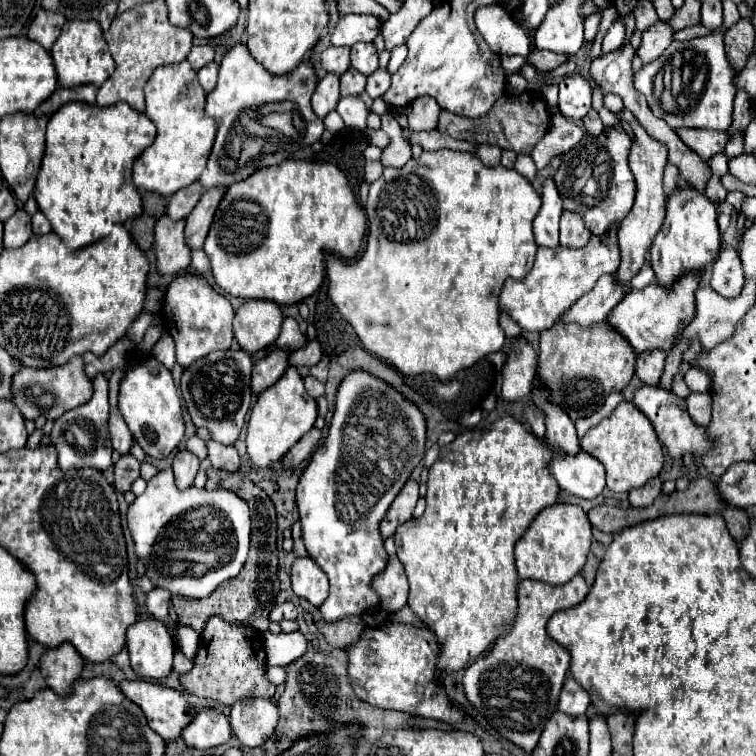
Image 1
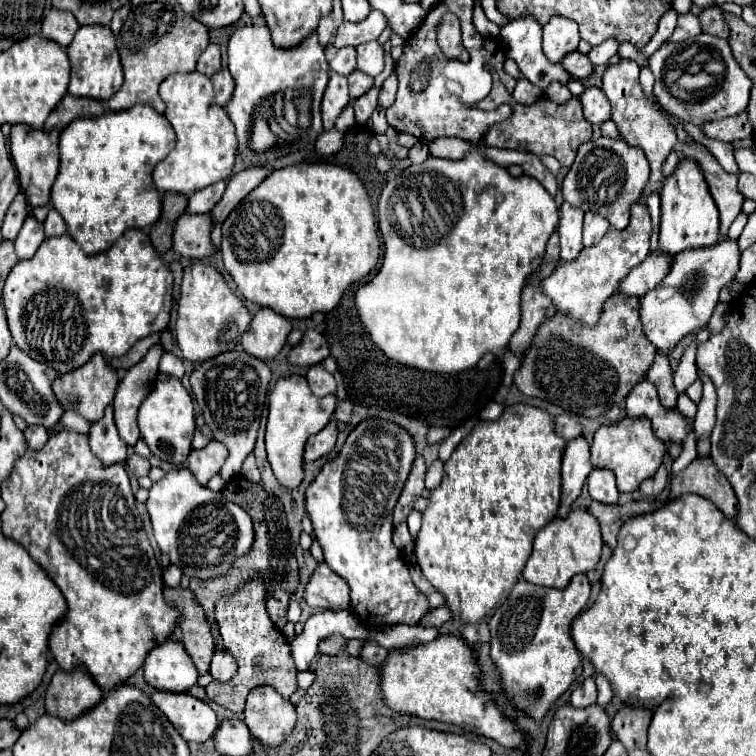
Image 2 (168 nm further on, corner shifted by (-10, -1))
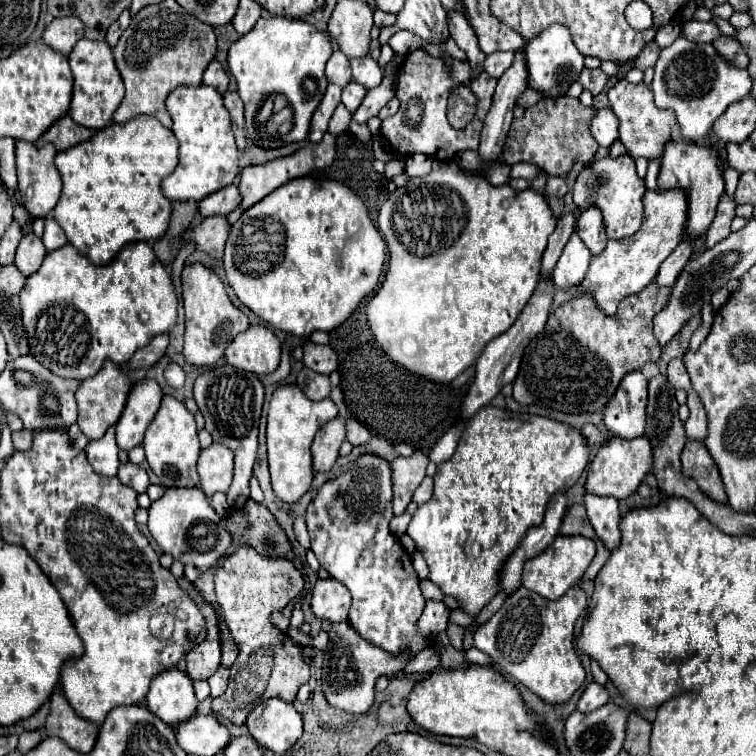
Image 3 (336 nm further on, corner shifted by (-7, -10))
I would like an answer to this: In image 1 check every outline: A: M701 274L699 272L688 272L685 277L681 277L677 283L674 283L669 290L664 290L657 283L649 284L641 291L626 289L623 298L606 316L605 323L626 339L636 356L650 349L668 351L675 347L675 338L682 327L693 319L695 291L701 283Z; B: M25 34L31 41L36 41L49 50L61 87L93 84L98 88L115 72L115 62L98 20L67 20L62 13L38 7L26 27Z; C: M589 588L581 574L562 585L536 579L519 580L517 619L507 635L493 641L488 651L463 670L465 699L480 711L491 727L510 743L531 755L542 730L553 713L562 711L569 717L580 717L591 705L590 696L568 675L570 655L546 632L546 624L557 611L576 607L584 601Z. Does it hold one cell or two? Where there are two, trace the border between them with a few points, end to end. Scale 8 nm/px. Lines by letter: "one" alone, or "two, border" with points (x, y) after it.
A: one
B: two, border (67, 20), (58, 35), (49, 50)
C: two, border (568, 675), (561, 686), (557, 709)

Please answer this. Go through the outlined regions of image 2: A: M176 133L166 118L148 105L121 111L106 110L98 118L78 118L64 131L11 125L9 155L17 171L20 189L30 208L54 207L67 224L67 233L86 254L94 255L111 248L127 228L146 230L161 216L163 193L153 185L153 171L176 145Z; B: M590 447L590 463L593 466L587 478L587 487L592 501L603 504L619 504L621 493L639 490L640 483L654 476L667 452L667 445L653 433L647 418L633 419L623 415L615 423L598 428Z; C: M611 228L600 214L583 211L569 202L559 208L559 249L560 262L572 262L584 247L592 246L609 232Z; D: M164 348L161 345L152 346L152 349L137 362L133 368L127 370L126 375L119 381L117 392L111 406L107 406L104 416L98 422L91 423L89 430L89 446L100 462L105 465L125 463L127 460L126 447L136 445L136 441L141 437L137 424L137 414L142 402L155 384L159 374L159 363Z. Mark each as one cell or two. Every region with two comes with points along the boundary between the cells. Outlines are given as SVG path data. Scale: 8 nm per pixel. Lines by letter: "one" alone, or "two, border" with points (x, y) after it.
A: two, border (61, 131), (58, 137), (58, 171), (50, 188), (51, 204)
B: two, border (593, 469), (596, 467), (607, 468), (615, 477), (615, 486), (620, 493)
C: two, border (585, 211), (582, 216), (582, 243), (585, 246)
D: two, border (112, 405), (112, 415), (118, 435), (127, 445)

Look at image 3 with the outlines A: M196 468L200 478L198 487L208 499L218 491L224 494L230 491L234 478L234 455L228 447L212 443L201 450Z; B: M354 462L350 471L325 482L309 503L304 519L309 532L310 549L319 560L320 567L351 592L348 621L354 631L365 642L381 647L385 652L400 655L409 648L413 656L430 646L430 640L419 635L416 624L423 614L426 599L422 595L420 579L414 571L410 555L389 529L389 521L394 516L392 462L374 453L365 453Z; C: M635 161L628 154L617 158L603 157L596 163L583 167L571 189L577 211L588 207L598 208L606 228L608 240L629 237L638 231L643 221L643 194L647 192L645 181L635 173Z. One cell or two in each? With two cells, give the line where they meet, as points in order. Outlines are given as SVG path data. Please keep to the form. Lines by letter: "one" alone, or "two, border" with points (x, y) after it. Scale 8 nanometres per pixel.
A: one
B: one
C: one

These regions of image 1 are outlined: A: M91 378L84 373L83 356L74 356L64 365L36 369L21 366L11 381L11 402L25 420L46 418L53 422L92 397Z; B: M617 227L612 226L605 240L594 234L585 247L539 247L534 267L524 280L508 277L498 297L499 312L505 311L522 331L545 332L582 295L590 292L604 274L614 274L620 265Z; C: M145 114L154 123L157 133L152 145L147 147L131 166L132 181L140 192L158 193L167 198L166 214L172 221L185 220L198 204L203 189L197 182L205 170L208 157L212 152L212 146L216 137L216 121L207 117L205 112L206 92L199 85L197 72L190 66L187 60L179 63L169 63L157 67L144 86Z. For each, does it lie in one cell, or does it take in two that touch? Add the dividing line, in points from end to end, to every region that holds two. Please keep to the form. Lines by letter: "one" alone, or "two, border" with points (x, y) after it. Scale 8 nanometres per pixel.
A: one
B: one
C: two, border (196, 182), (183, 186), (167, 198)

